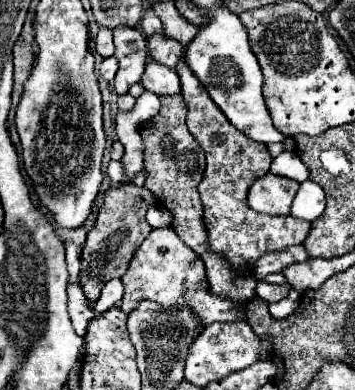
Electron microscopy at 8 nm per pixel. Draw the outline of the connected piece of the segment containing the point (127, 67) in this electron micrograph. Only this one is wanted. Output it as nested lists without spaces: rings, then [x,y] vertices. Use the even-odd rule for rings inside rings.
[[[118,27],[114,31],[114,45],[116,53],[114,57],[120,61],[120,69],[112,81],[114,91],[118,95],[126,95],[128,89],[140,81],[146,65],[146,35],[142,35],[140,29],[128,29]]]

